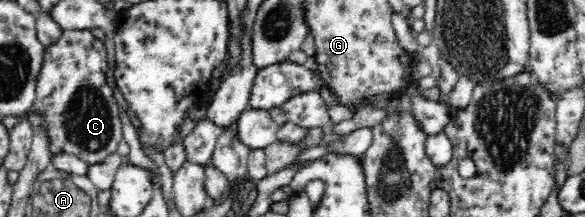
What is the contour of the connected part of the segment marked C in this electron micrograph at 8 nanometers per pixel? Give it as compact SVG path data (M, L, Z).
M90 29L63 31L56 42L47 46L44 63L37 79L36 99L30 110L40 112L44 116L46 122L44 126L49 133L52 154L67 152L91 165L117 152L119 143L123 141L123 123L121 123L119 107L113 98L115 89L107 82L110 59L111 52L107 41L97 39Z

